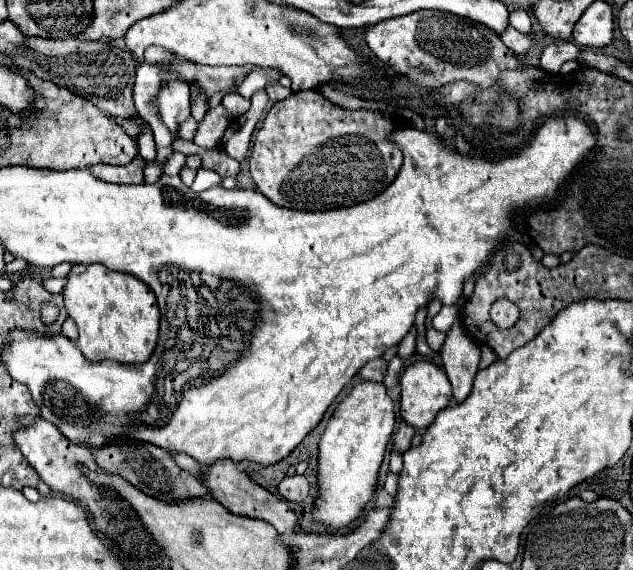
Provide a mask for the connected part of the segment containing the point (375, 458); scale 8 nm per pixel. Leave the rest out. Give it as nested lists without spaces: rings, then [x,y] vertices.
[[[363,381],[355,385],[349,397],[339,403],[319,441],[319,459],[315,469],[317,499],[313,507],[313,521],[339,531],[361,517],[375,493],[379,467],[393,427],[393,401],[389,399],[383,383]]]

